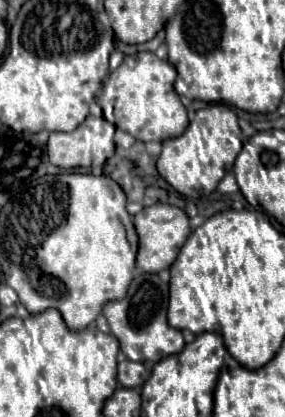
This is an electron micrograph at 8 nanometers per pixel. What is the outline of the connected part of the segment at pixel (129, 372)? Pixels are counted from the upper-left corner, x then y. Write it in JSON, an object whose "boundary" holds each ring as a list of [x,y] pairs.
{"boundary":[[[121,361],[119,363],[119,383],[123,387],[141,387],[147,381],[149,371],[145,369],[143,363],[135,363],[135,361]]]}

